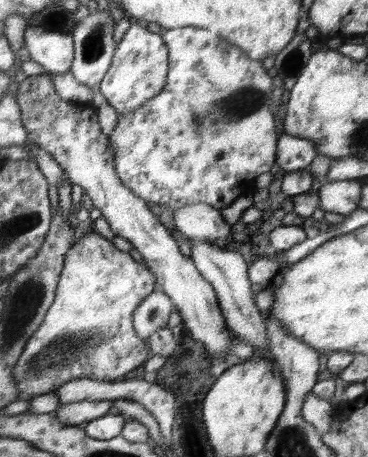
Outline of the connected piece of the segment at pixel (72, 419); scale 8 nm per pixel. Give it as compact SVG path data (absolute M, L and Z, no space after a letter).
M85 399L84 401L59 405L54 413L63 425L78 426L108 414L111 405L111 400L92 401L91 399Z

